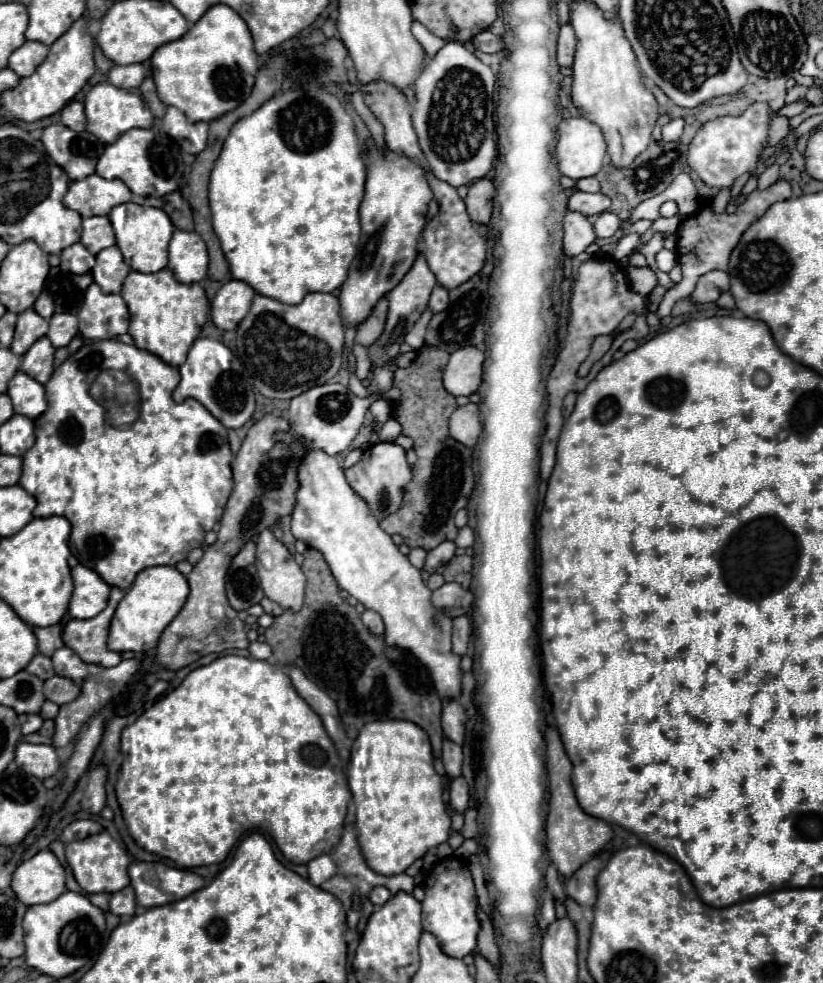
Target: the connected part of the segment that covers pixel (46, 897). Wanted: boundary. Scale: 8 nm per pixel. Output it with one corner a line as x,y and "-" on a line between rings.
48,849
22,861
12,873
12,891
24,905
50,903
66,891
64,869

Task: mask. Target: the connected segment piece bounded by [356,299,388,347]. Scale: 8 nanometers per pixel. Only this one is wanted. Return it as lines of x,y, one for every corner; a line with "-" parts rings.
380,299
378,305
372,309
372,315
358,327
356,343
364,345
364,347
372,347
378,341
378,337
382,335
382,331
384,331
386,315
388,315
388,301

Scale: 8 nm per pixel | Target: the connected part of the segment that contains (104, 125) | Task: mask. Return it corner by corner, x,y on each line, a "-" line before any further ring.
98,83
88,91
84,107
86,107
86,117
88,117
86,129
92,135
96,135
104,145
116,141
122,133
126,133
130,129
136,129
136,127
150,129
154,123
154,117
138,89
118,89
110,83

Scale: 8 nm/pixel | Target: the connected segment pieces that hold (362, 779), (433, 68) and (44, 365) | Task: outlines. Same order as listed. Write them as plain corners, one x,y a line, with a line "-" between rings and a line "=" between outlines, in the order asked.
372,721
364,725
350,751
348,783
356,805
358,843
372,871
380,875
404,873
430,847
438,847
450,837
450,817
442,801
442,779
434,771
428,735
418,725
410,721
=
448,41
416,81
416,105
412,123
420,147
432,173
452,187
482,179
498,155
494,127
494,83
496,75
488,65
476,59
474,49
=
42,337
38,339
24,355
22,355
22,371
40,381
42,385
50,379
54,367
52,367
52,361
54,361
54,347
52,343
48,341
48,337

